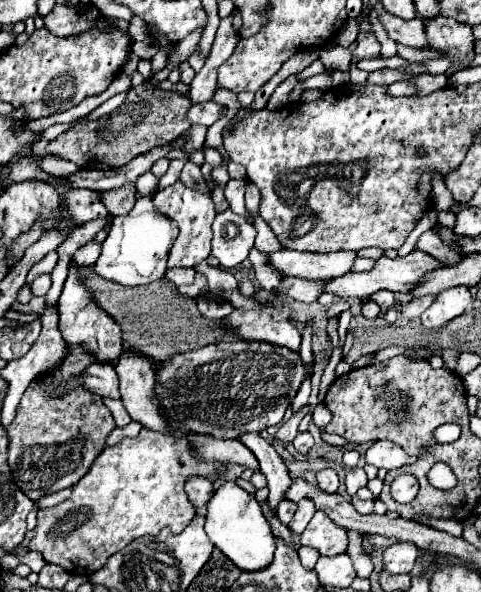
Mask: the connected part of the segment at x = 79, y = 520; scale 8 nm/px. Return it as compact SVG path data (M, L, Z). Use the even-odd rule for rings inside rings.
M141 430L137 438L105 446L87 476L73 488L71 498L37 512L35 538L29 542L29 550L39 552L47 562L65 568L69 574L89 576L103 568L109 556L139 536L155 536L165 526L179 534L195 516L183 482L197 474L213 478L217 468L219 462L197 460L187 440L173 440L151 430Z

